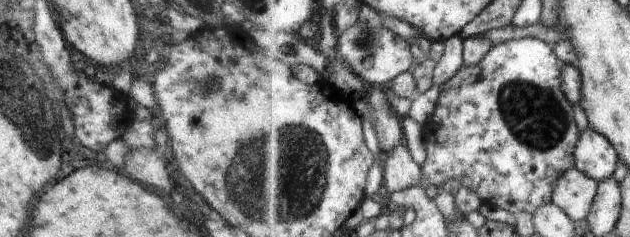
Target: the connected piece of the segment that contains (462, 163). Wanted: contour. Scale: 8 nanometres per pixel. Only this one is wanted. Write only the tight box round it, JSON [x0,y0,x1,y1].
[423,37,582,215]

